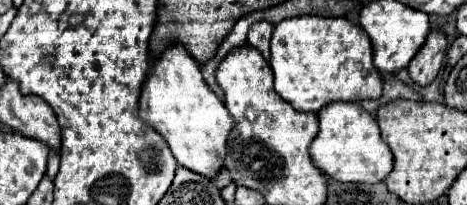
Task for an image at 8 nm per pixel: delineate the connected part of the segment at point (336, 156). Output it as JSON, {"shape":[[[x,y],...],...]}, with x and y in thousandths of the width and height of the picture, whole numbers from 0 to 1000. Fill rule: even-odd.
{"shape":[[[737,502],[702,512],[681,551],[685,649],[664,707],[668,785],[690,824],[707,873],[732,893],[814,893],[844,815],[844,756],[835,717],[818,688],[805,580],[775,532],[771,502]]]}

